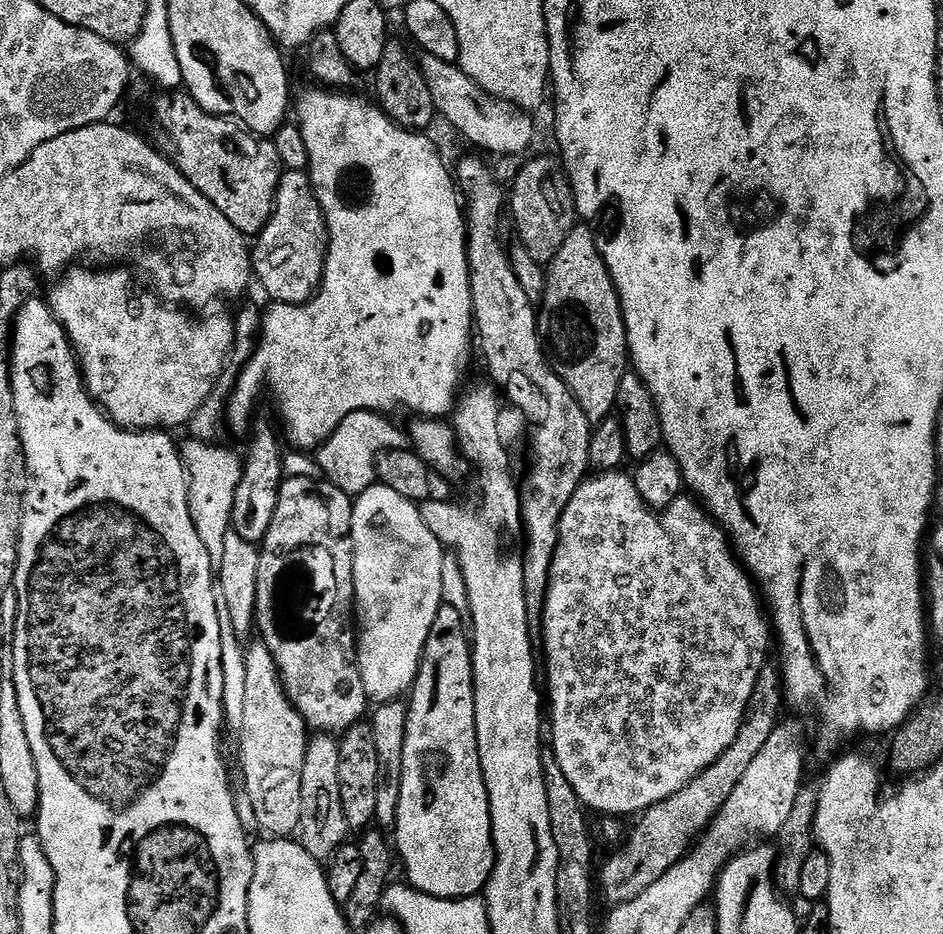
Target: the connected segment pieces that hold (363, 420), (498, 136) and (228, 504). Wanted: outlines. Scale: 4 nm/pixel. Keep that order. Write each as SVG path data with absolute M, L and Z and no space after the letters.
M361 410L342 418L328 439L315 449L314 458L318 466L322 466L322 474L328 483L355 498L377 483L376 460L379 456L384 452L408 448L409 444L408 433L403 427L391 424L379 411Z
M421 55L420 69L424 72L426 86L430 86L430 98L434 98L437 117L445 120L460 136L465 136L481 153L493 152L496 156L523 157L532 139L536 136L536 124L523 108L499 100L483 92L479 86L461 70L459 63L442 62L442 58Z
M188 438L185 444L179 445L180 457L184 460L184 471L188 473L188 505L194 526L198 530L198 538L202 538L202 546L210 554L213 565L222 562L222 550L226 546L226 534L232 526L232 511L234 510L234 494L238 490L238 482L244 473L244 461L241 453L230 452L226 448L214 448L211 443Z

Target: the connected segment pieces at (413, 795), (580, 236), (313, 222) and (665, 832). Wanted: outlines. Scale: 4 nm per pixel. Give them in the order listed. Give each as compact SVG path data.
M443 603L438 610L438 618L434 618L434 626L430 626L430 638L426 638L426 646L424 647L424 656L420 659L420 669L416 675L416 683L412 685L410 689L410 697L407 701L408 706L408 721L406 722L406 746L404 747L404 753L402 754L402 790L400 791L400 797L398 798L398 818L396 819L396 827L394 829L394 848L398 853L398 860L404 863L404 868L408 871L408 877L406 877L407 883L411 887L416 888L420 892L426 893L428 896L437 896L443 900L467 900L469 898L476 898L481 895L488 887L488 879L492 876L492 871L496 865L496 847L492 841L492 815L490 814L490 802L488 801L488 791L486 790L486 782L484 781L484 775L482 774L482 766L480 765L480 751L476 745L476 711L474 710L474 686L472 685L472 646L470 643L470 632L466 627L466 617L460 614L454 607Z
M572 228L566 242L562 242L562 250L547 265L538 327L549 364L582 406L582 414L595 426L616 412L618 385L629 371L630 353L620 296L604 261L601 241L596 241L588 228Z
M285 171L280 177L280 185L276 191L276 205L268 225L255 237L254 247L251 249L252 266L255 279L260 280L269 301L277 304L305 304L316 295L320 284L324 281L324 264L328 260L328 227L324 221L324 211L312 189L312 181L307 171Z
M766 666L760 671L760 677L754 686L754 694L750 694L750 702L746 702L746 714L742 718L738 738L734 738L734 742L724 751L722 758L718 758L709 768L702 770L702 774L695 776L687 786L675 792L669 800L658 802L643 813L637 819L640 821L637 822L636 829L629 836L627 833L626 839L616 848L618 849L617 852L605 862L604 869L601 872L599 869L598 892L599 895L600 892L604 895L604 900L608 903L608 906L625 904L634 898L638 898L638 894L642 894L642 890L654 886L654 882L658 882L658 878L662 878L662 874L666 874L666 870L670 870L670 866L674 866L684 857L693 841L707 829L708 825L715 820L716 815L720 813L726 798L730 798L730 794L734 794L734 786L738 786L738 781L742 778L742 774L746 774L750 762L754 762L754 757L760 753L762 746L766 746L770 734L774 734L777 724L781 723L782 720L780 707L785 707L785 704L786 697L782 673L779 667Z

